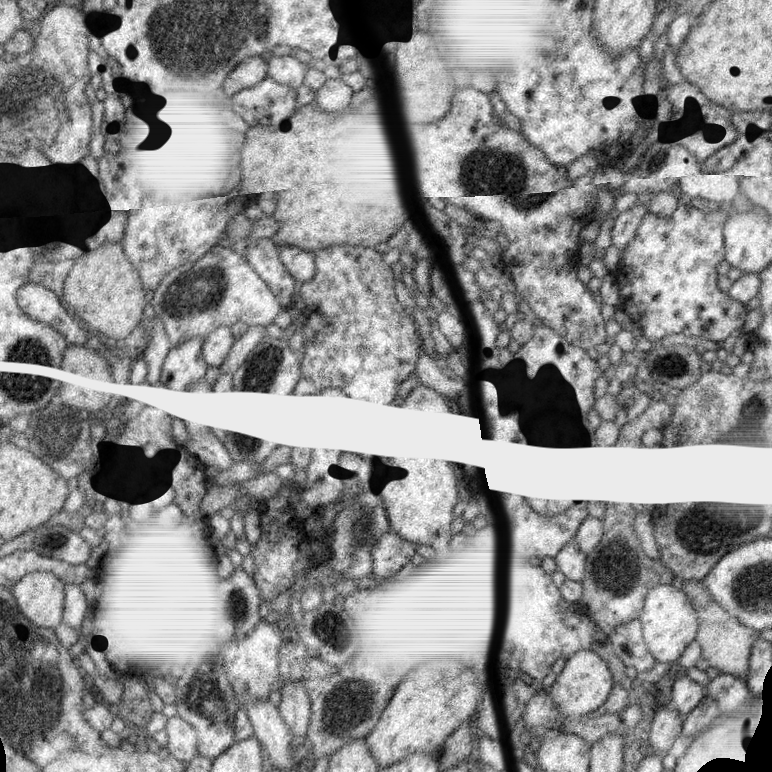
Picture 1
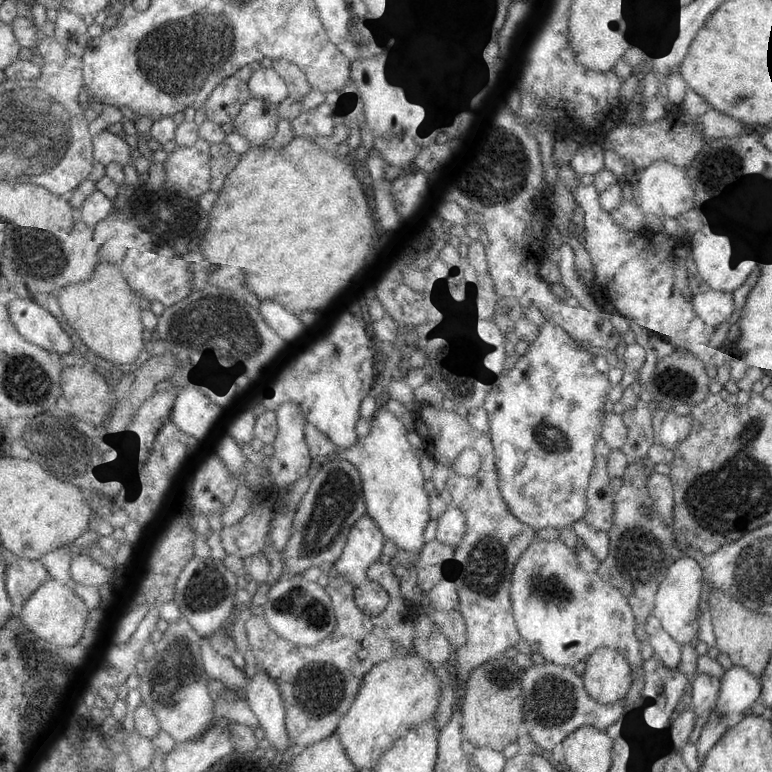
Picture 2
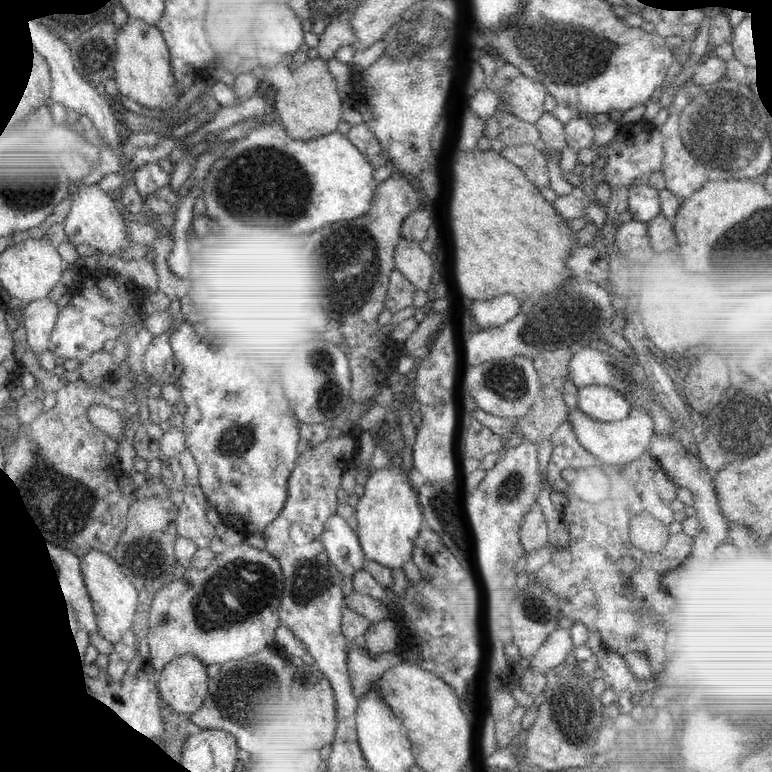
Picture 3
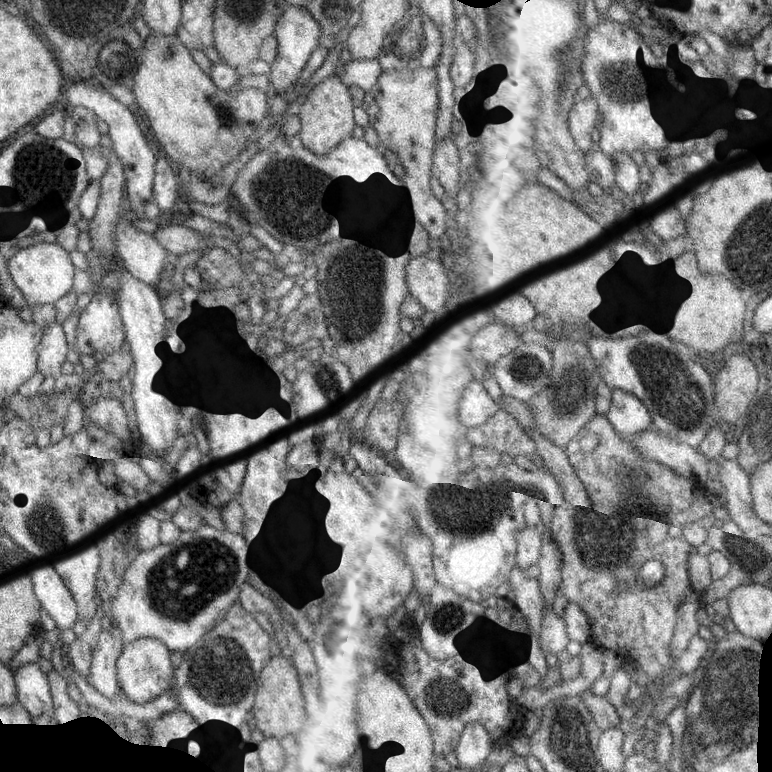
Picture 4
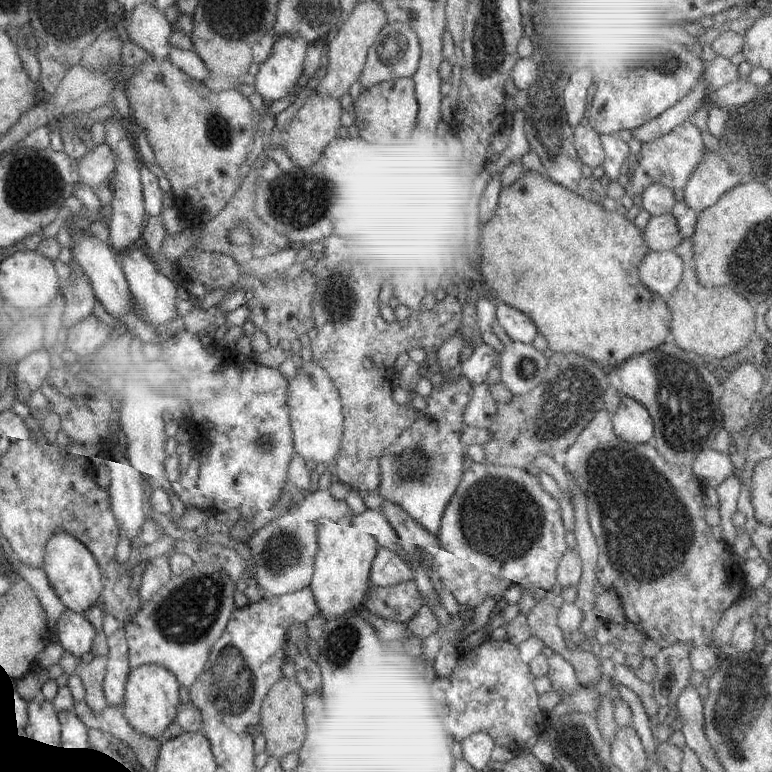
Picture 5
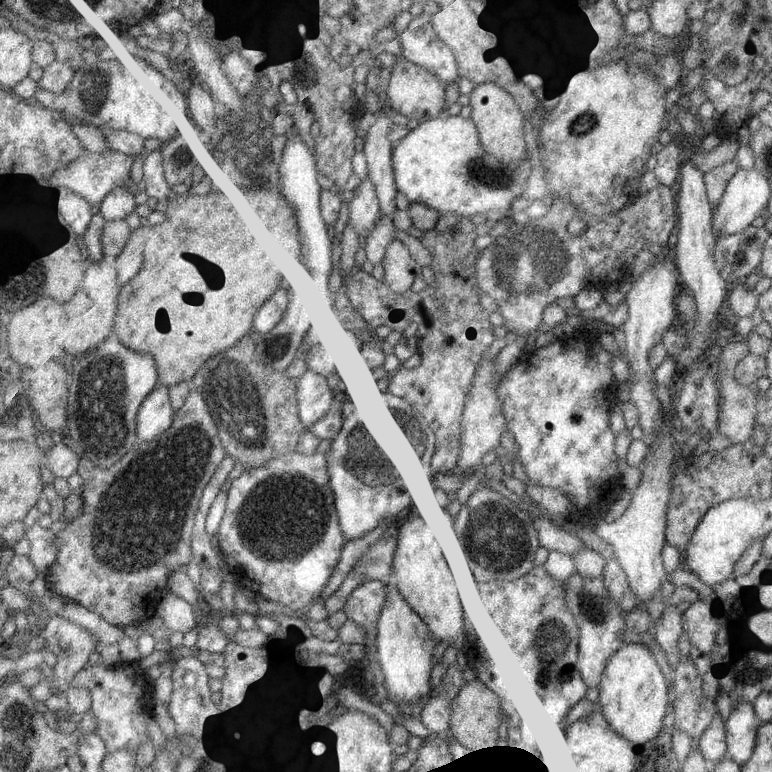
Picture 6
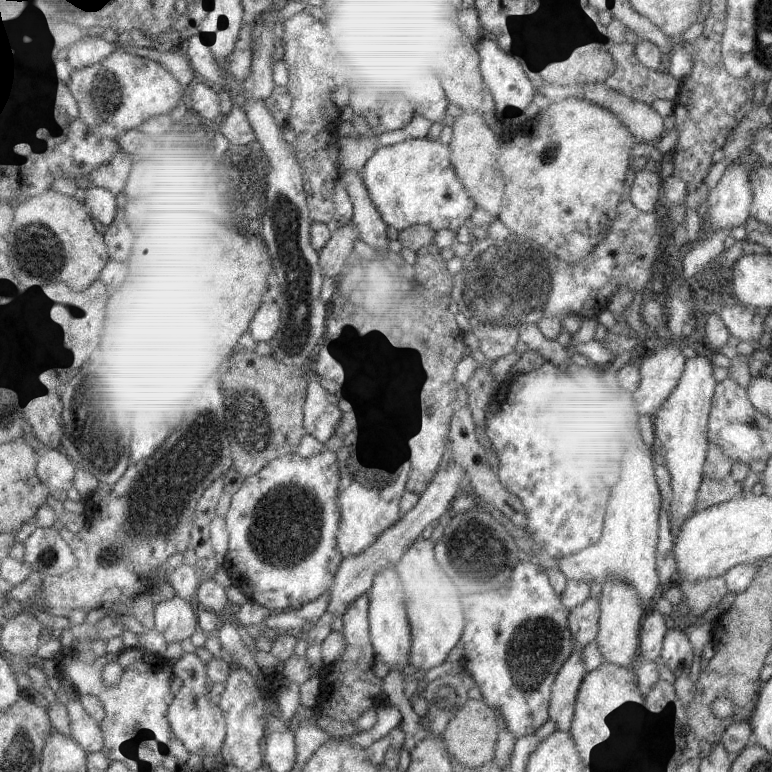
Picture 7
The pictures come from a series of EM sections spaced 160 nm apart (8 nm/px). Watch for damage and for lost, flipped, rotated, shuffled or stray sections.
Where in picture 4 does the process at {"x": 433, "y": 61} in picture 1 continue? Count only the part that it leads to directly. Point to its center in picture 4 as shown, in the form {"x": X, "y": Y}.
{"x": 326, "y": 115}

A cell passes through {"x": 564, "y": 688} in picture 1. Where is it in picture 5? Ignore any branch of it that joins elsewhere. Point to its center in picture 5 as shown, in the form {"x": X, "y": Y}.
{"x": 151, "y": 698}

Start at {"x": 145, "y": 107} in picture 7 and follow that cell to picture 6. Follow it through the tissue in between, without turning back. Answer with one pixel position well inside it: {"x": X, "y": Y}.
{"x": 108, "y": 96}

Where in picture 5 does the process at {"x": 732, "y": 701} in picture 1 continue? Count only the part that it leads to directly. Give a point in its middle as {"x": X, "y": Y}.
{"x": 43, "y": 726}

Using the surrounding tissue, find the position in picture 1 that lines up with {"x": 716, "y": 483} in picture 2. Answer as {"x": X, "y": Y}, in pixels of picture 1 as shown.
{"x": 704, "y": 511}

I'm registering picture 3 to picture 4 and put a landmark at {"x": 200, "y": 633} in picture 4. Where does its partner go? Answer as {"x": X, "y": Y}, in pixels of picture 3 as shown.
{"x": 235, "y": 656}

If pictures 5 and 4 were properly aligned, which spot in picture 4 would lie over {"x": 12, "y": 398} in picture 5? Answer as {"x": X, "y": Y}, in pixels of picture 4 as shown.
{"x": 26, "y": 399}

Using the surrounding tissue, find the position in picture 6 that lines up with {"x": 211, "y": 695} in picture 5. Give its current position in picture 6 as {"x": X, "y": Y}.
{"x": 569, "y": 680}

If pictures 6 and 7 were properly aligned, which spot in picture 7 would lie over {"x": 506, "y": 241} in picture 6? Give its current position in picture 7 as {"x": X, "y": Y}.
{"x": 481, "y": 261}

